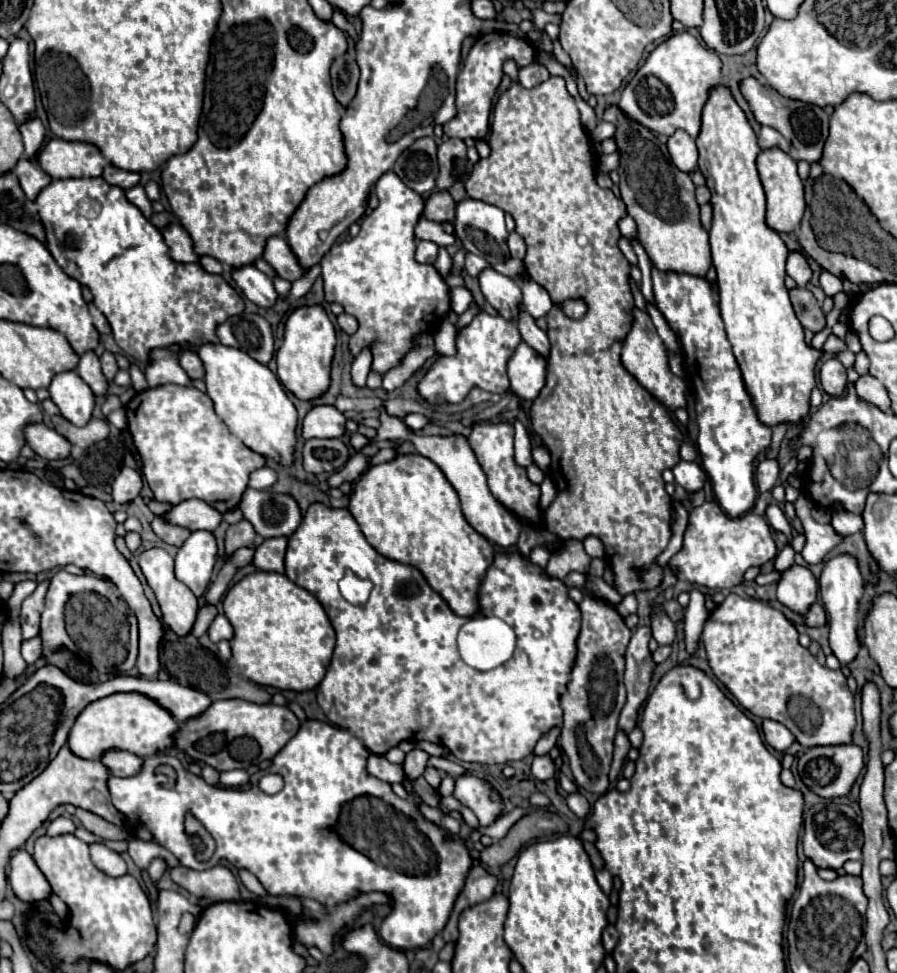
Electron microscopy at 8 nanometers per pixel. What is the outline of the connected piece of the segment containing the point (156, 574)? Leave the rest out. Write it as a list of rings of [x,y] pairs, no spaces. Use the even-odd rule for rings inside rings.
[[[150,548],[144,550],[138,556],[138,564],[142,568],[142,574],[148,582],[148,586],[154,590],[156,600],[160,604],[164,622],[178,634],[178,636],[186,636],[194,622],[196,622],[196,614],[198,614],[198,600],[196,596],[190,592],[190,588],[186,584],[182,584],[176,576],[174,576],[174,558],[164,550],[164,548]]]

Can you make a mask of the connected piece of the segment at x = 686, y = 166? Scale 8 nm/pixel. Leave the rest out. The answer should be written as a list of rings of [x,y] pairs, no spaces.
[[[676,130],[670,138],[668,138],[668,152],[670,158],[674,160],[674,164],[682,170],[682,172],[692,172],[696,168],[698,162],[698,150],[694,144],[694,138],[684,132],[684,130]]]

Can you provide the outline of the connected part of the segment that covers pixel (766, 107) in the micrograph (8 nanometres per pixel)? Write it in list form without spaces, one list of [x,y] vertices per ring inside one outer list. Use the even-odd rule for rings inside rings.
[[[756,78],[742,80],[740,88],[742,88],[742,94],[748,100],[756,120],[762,126],[776,128],[792,144],[792,148],[796,148],[796,160],[806,160],[806,162],[814,164],[822,158],[824,142],[828,138],[828,114],[822,108],[818,108],[814,104],[792,100],[792,98],[784,98],[774,88],[760,84]]]

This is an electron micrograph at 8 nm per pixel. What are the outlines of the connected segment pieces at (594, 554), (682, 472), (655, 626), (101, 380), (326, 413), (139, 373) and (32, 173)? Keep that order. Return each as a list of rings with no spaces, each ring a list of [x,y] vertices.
[[[594,536],[586,538],[584,548],[586,548],[590,558],[604,558],[604,546],[602,546],[602,542],[598,538],[594,538]]]
[[[680,462],[672,468],[674,472],[674,478],[676,482],[688,492],[688,498],[686,498],[686,506],[690,508],[690,502],[692,502],[692,494],[700,492],[704,488],[704,482],[706,482],[706,472],[704,468],[698,464],[698,462]]]
[[[658,608],[654,610],[654,616],[652,616],[652,634],[660,646],[672,646],[674,644],[674,636],[676,636],[674,622]]]
[[[88,350],[80,356],[80,362],[76,366],[76,372],[82,376],[82,380],[92,388],[92,392],[96,396],[100,394],[106,394],[106,388],[108,388],[108,382],[106,378],[102,376],[102,370],[100,370],[100,358],[96,356],[94,350]]]
[[[318,404],[314,406],[304,422],[302,422],[302,436],[306,440],[310,438],[340,438],[346,428],[346,418],[340,410],[336,410],[334,406],[328,404]]]
[[[131,363],[129,374],[132,382],[131,385],[133,388],[135,388],[134,390],[136,390],[137,392],[141,392],[148,389],[148,384],[146,382],[144,373],[138,365]]]
[[[22,158],[16,164],[14,172],[18,174],[20,186],[22,186],[22,190],[24,190],[24,194],[26,194],[28,200],[36,200],[36,196],[42,192],[42,188],[46,184],[50,184],[50,180],[52,180],[40,166],[30,164],[30,160],[26,160],[26,158]]]

